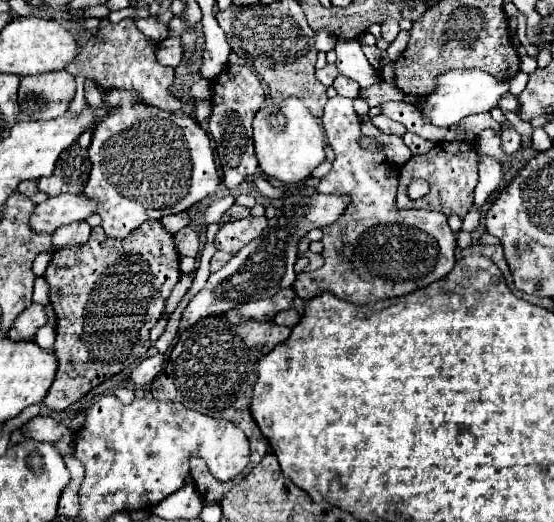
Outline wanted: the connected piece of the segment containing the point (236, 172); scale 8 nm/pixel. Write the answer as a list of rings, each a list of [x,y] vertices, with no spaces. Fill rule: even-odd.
[[[227,64],[213,82],[213,100],[211,100],[213,110],[209,116],[209,132],[217,146],[217,154],[223,168],[223,184],[227,188],[239,186],[247,176],[255,174],[257,170],[251,122],[259,112],[259,108],[263,106],[263,102],[265,102],[265,88],[261,80],[247,66]]]

